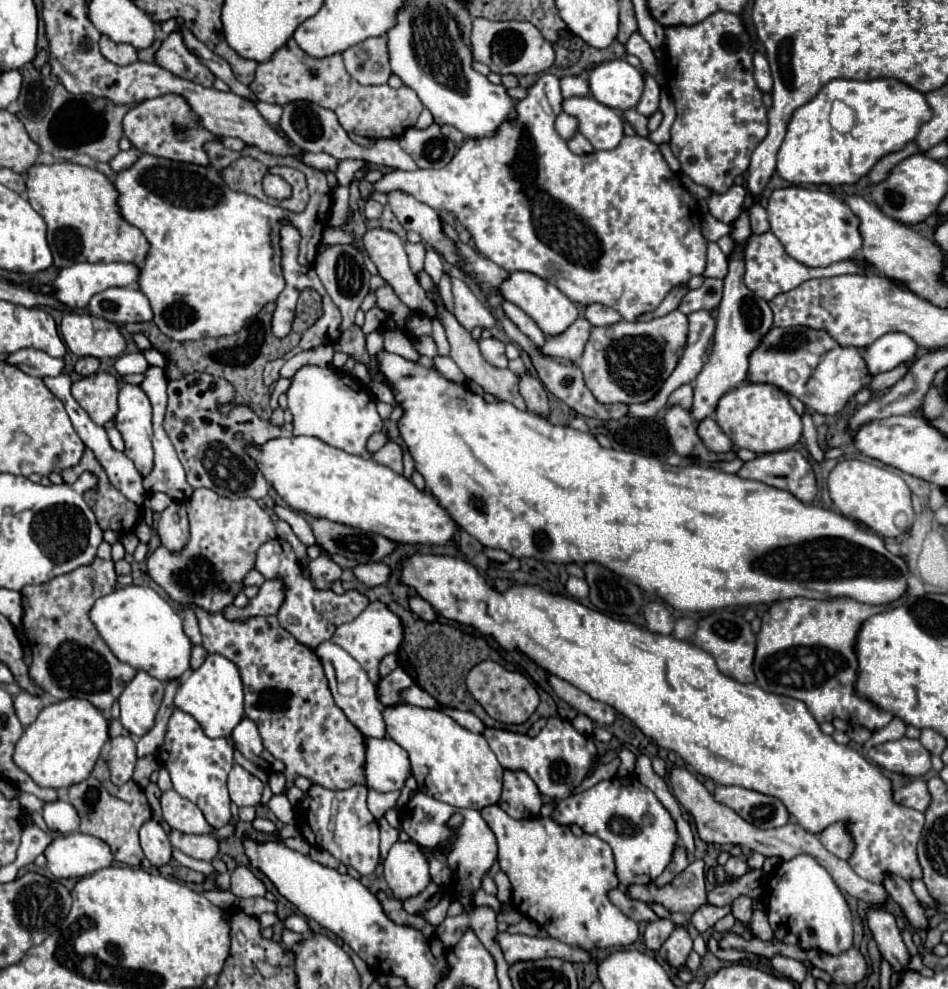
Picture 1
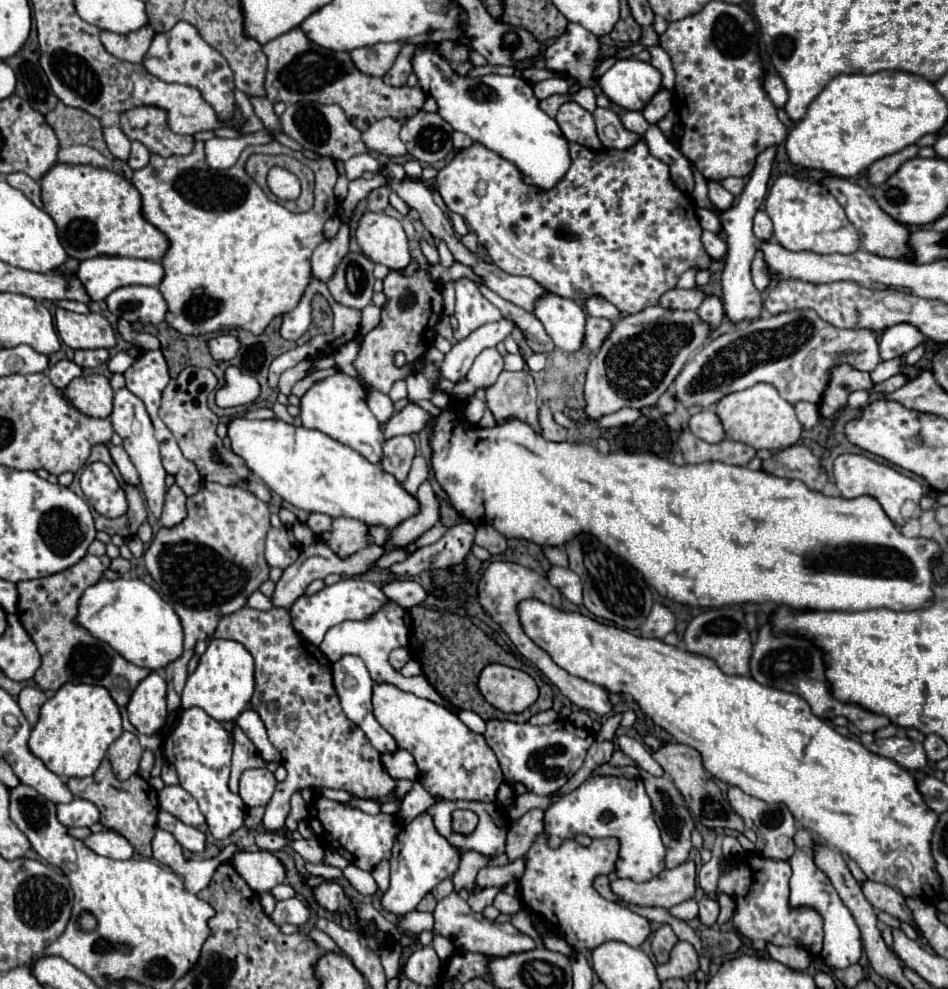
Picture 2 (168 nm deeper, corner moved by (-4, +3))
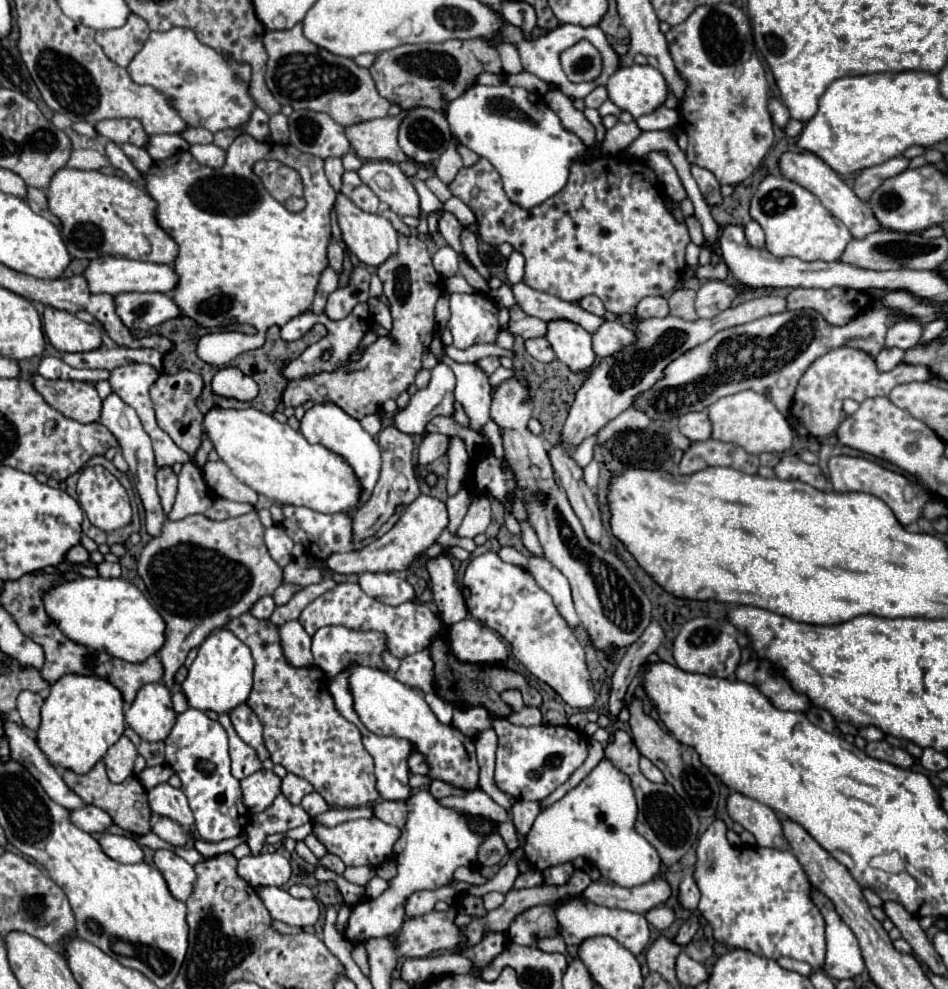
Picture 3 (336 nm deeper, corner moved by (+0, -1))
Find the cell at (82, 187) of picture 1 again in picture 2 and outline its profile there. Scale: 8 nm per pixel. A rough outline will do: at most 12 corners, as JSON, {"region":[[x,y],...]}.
{"region":[[55,164],[45,212],[71,258],[161,260],[167,236],[115,172]]}

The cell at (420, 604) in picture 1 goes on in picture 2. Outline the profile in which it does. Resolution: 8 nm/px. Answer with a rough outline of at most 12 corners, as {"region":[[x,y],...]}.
{"region":[[415,580],[385,582],[391,602],[409,610],[427,596]]}

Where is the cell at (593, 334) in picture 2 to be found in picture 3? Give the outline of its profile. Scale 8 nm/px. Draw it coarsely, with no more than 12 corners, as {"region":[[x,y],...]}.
{"region":[[605,320],[593,332],[593,352],[603,358],[631,342],[633,330]]}

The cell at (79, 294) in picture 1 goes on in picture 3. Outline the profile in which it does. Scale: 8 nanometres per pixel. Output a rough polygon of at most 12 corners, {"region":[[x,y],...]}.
{"region":[[101,256],[83,272],[91,294],[173,292],[167,264]]}

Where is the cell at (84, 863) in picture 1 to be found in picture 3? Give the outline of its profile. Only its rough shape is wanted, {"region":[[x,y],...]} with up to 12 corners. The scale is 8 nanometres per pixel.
{"region":[[103,834],[101,850],[121,864],[143,862],[143,850],[127,836]]}

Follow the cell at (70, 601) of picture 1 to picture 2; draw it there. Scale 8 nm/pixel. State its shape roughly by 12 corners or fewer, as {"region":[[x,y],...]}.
{"region":[[87,554],[19,582],[17,614],[43,658],[41,690],[97,684],[127,706],[151,670],[73,622],[111,560]]}

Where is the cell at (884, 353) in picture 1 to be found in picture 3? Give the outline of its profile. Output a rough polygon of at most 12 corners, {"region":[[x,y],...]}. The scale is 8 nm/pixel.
{"region":[[899,320],[887,330],[885,348],[915,348],[923,326]]}

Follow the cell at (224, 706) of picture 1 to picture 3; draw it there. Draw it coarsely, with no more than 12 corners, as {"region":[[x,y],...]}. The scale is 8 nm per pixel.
{"region":[[229,630],[201,646],[181,692],[217,714],[249,698],[251,650]]}

